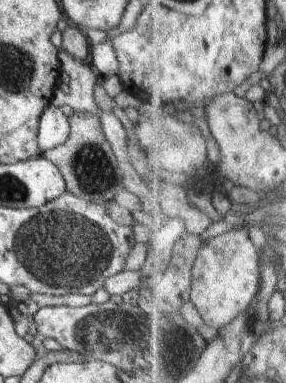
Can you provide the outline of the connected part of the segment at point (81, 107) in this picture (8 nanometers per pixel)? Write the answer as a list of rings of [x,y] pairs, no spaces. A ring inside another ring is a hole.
[[[62,48],[58,52],[58,58],[62,64],[61,73],[66,72],[70,76],[71,92],[65,95],[55,91],[50,103],[56,107],[65,104],[72,108],[73,113],[86,112],[99,115],[101,110],[94,100],[96,76],[90,70],[91,66],[75,60]]]

